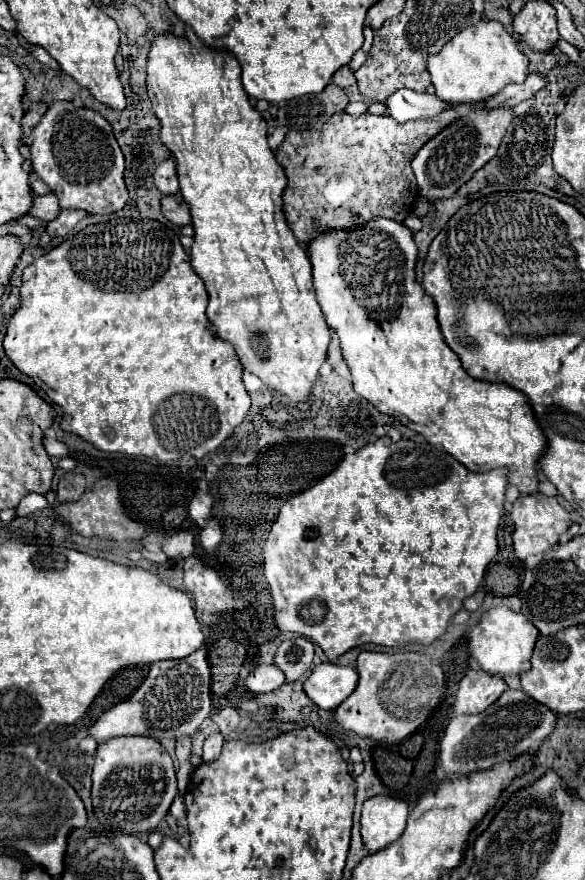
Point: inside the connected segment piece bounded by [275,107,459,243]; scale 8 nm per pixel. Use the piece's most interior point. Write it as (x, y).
(354, 168)

